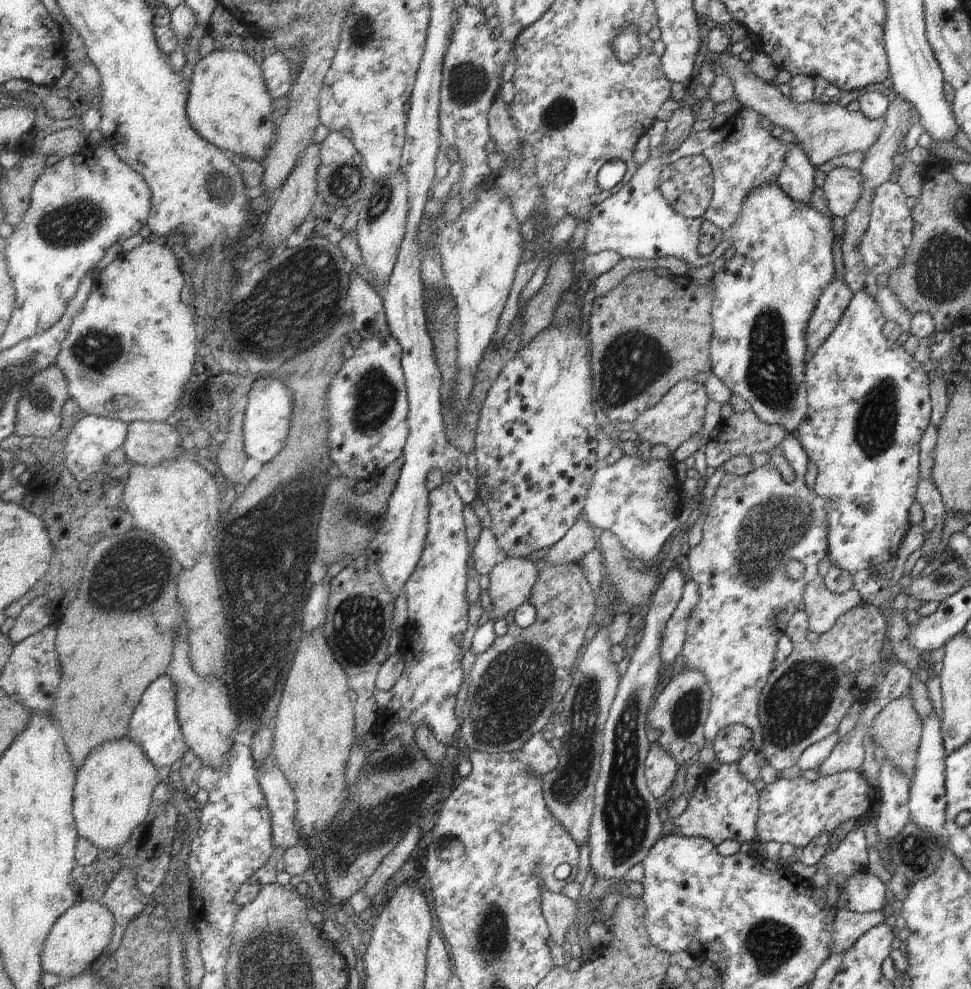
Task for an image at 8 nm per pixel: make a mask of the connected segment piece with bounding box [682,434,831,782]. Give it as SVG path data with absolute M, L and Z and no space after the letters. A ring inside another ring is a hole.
M787 434L784 440L781 442L781 449L784 450L784 456L788 460L788 464L792 466L794 470L794 481L786 482L782 477L782 474L776 469L776 465L772 462L763 464L762 466L756 467L752 472L745 475L733 475L726 473L722 478L718 486L718 492L716 496L712 497L712 503L708 510L708 516L706 516L705 523L703 525L703 534L701 542L688 554L690 561L690 568L692 570L689 574L692 576L692 580L696 581L701 588L701 601L698 608L693 612L692 618L689 622L688 640L686 646L683 650L682 661L686 662L686 666L692 667L693 669L703 670L707 681L710 682L711 689L713 690L712 706L710 708L710 713L708 720L705 722L704 734L707 741L714 741L717 737L718 732L722 730L725 726L730 726L731 724L744 725L750 728L753 732L753 749L749 750L738 763L741 773L750 781L756 782L756 780L761 779L760 769L767 764L767 758L763 753L763 726L761 719L759 718L759 706L760 706L760 696L764 692L766 683L768 682L770 673L775 669L775 652L777 647L778 639L785 634L787 626L789 625L790 619L794 616L794 613L798 611L798 604L803 601L804 589L810 581L813 581L819 576L818 564L820 560L827 556L827 536L829 527L829 508L831 502L827 497L821 497L816 494L814 489L811 489L806 485L804 481L804 474L806 473L806 467L809 456L806 454L804 448L800 444L800 441L796 438L794 434ZM790 561L798 561L804 564L806 567L806 572L802 578L798 580L792 580L786 574L786 565Z

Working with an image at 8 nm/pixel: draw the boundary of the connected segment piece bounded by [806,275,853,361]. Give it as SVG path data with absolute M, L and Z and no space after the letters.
M836 275L830 279L829 285L824 286L808 323L806 361L814 356L815 350L832 334L842 314L845 313L852 295L849 286Z

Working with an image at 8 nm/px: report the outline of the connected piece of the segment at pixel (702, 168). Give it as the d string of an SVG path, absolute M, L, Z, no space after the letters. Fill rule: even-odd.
M702 155L684 157L663 172L665 197L687 217L700 218L713 200L713 169Z

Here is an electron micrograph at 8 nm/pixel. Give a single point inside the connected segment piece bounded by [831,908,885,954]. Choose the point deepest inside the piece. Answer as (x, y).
(849, 926)

